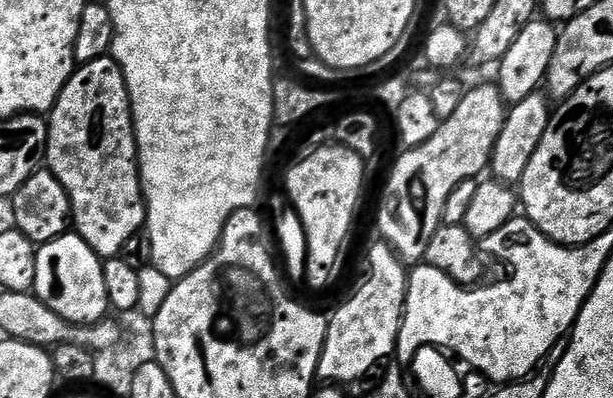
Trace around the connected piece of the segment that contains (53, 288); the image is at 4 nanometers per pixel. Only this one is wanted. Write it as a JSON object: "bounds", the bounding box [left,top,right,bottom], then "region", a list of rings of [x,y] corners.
{"bounds":[32,232,111,326],"region":[[[76,232],[63,233],[55,240],[37,246],[32,293],[43,300],[51,312],[59,312],[65,322],[74,326],[91,326],[102,321],[108,315],[105,313],[111,310],[103,284],[102,261]]]}

